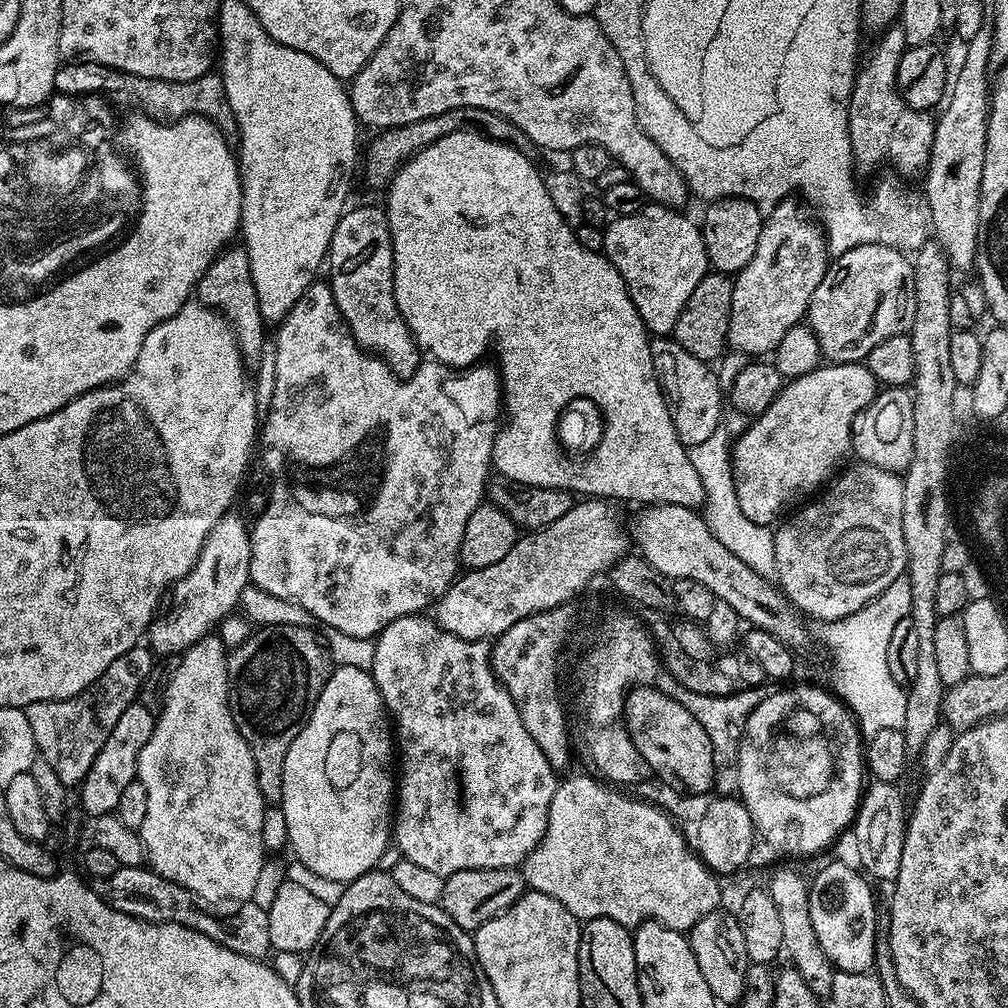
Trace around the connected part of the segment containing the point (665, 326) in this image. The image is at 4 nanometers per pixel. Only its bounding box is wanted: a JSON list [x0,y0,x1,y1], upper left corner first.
[603,202,710,338]

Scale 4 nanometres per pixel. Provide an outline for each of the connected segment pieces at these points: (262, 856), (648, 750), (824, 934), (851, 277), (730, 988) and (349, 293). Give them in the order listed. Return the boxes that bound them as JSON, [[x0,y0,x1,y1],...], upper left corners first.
[[136,634,266,905],[622,687,718,797],[808,859,876,972],[806,244,913,364],[687,910,750,1006],[326,207,422,376]]

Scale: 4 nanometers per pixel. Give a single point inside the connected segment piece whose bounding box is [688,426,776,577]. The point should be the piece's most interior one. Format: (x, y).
(753, 542)

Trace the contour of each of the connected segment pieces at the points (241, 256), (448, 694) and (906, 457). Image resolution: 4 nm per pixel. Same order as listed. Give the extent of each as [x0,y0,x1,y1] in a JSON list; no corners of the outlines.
[[194,246,266,366],[370,614,558,876],[851,387,914,474]]

